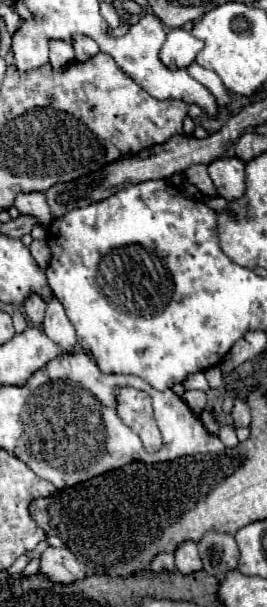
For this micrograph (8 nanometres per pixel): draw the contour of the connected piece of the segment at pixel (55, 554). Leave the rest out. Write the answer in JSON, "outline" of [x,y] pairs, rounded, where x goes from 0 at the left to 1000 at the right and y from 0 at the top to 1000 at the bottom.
{"outline":[[[172,903],[150,916],[150,946],[165,946],[187,959],[270,962],[322,949],[315,929],[285,923],[285,916],[247,903]]]}

